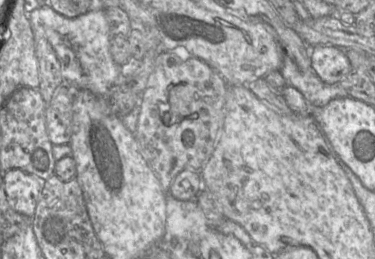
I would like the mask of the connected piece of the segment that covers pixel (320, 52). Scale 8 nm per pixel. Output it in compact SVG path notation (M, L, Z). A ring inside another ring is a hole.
M316 45L310 57L311 68L327 84L339 83L352 72L345 51L334 45Z

